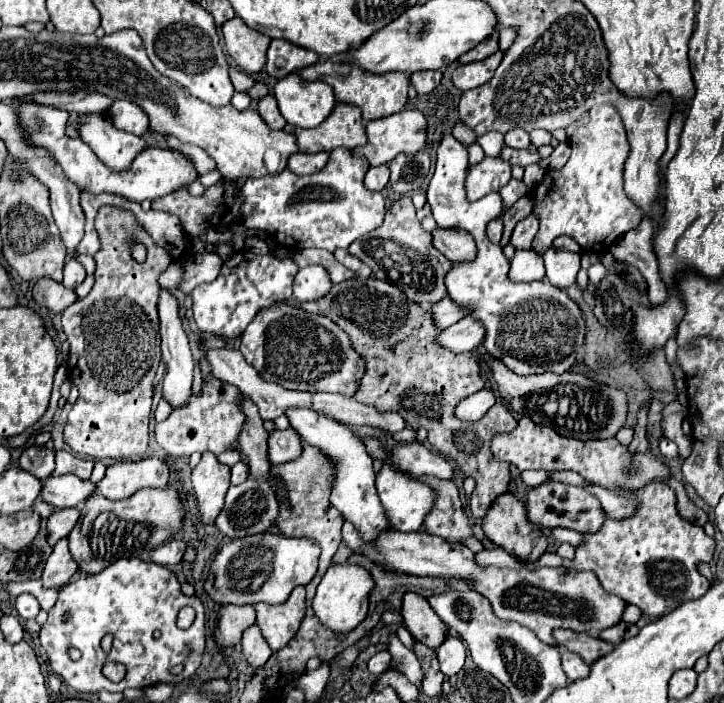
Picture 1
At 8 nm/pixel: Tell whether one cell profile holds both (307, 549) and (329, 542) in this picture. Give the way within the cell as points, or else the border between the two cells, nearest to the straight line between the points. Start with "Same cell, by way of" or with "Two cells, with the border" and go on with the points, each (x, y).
Two cells, with the border (276, 531), (283, 534), (283, 536), (311, 538), (321, 547), (322, 552), (318, 561), (317, 573), (306, 587)

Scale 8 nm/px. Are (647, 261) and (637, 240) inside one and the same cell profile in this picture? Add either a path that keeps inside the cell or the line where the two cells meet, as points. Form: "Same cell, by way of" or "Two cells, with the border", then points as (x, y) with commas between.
Same cell, by way of (644, 250)

